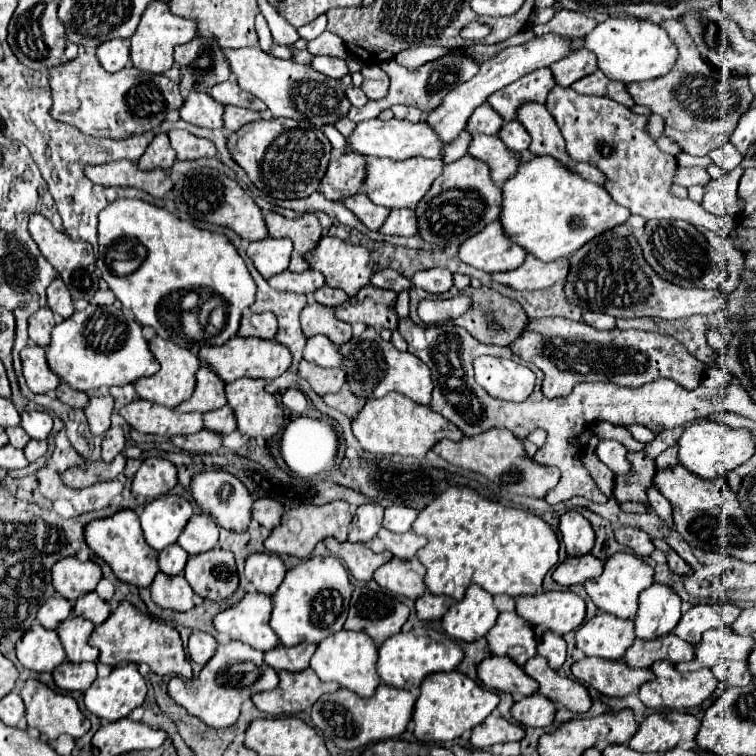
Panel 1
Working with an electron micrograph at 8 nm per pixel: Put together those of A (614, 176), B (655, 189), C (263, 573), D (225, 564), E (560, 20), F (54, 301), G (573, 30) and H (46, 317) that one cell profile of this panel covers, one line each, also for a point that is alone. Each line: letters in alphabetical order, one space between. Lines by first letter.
A B
C
D
E G
F
H

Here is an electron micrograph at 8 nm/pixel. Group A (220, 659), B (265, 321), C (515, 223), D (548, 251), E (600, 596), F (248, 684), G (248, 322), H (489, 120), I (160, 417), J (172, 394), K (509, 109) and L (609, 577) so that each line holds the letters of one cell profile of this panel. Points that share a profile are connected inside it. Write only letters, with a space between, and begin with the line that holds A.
A F
B G
C D
E L
H
I
J
K

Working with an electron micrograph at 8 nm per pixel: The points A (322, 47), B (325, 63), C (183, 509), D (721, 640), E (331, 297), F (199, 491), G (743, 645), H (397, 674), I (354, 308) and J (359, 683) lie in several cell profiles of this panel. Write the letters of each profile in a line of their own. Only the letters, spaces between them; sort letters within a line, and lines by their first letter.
A
B
C
D G
E
F
H
I
J

